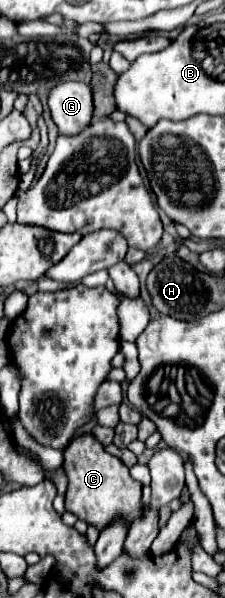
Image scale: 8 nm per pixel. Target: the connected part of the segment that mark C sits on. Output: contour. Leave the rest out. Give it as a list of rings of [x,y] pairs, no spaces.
[[[83,434],[75,438],[69,448],[63,452],[65,462],[63,468],[69,478],[69,488],[65,494],[65,508],[75,514],[79,520],[97,528],[99,532],[107,528],[115,518],[133,524],[133,520],[143,516],[141,502],[141,484],[129,476],[129,468],[121,464],[115,456],[107,454],[103,444],[97,442],[91,434]]]

